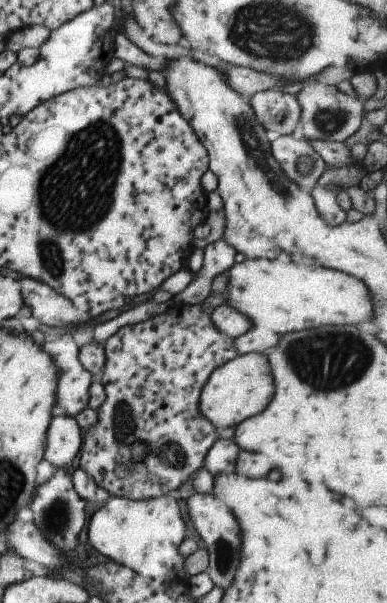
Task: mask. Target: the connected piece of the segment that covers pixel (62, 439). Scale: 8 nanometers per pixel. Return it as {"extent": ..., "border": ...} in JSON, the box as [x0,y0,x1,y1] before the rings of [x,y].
{"extent":[44,414,82,468],"border":[[[65,414],[52,416],[47,442],[45,442],[44,459],[56,468],[65,468],[75,460],[82,443],[82,431],[74,417]]]}

